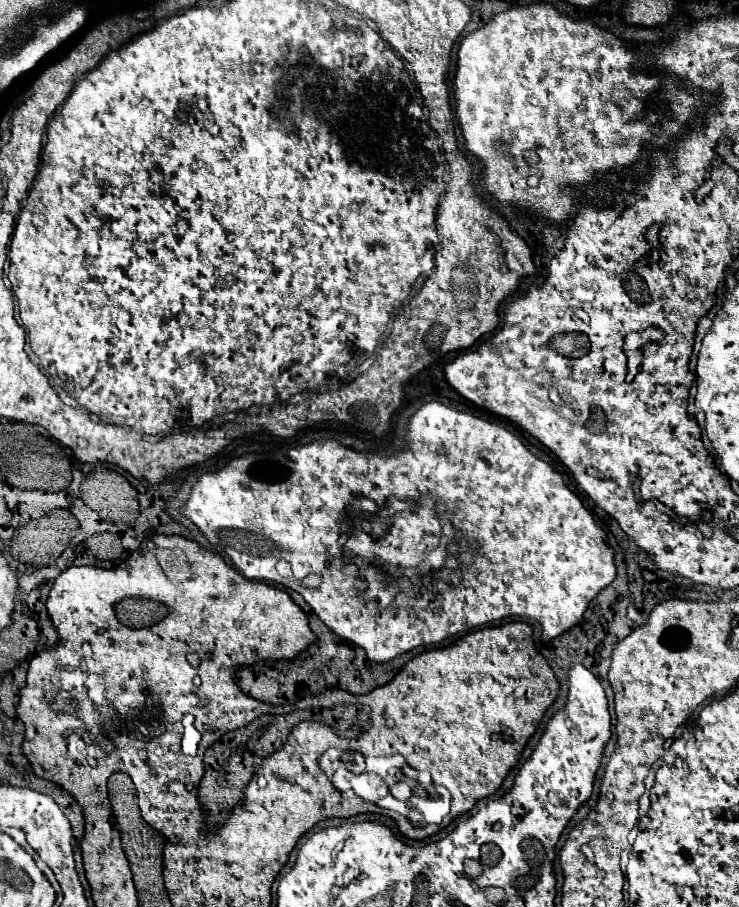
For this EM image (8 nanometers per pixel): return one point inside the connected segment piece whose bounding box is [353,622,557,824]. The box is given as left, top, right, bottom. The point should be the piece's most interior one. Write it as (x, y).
(464, 713)

